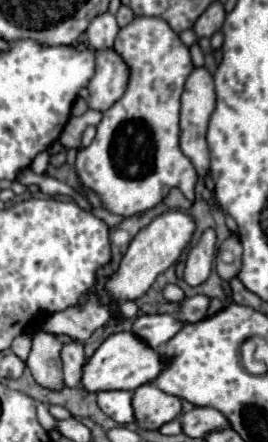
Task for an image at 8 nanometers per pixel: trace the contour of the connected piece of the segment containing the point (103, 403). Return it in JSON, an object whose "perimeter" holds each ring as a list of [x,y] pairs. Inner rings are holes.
{"perimeter":[[[110,390],[110,392],[98,392],[98,406],[104,414],[108,414],[118,424],[134,422],[134,408],[132,408],[132,392],[124,390]]]}

